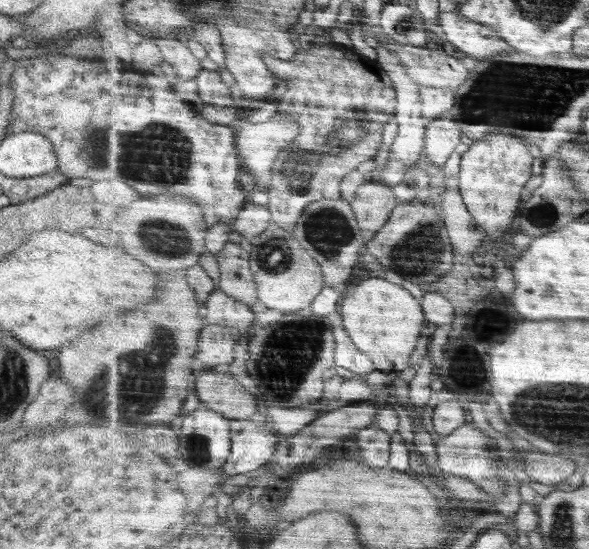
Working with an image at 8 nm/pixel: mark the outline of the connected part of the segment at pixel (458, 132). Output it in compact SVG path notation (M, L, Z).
M451 115L430 120L426 132L426 155L438 168L444 168L456 147L466 138L460 123Z

